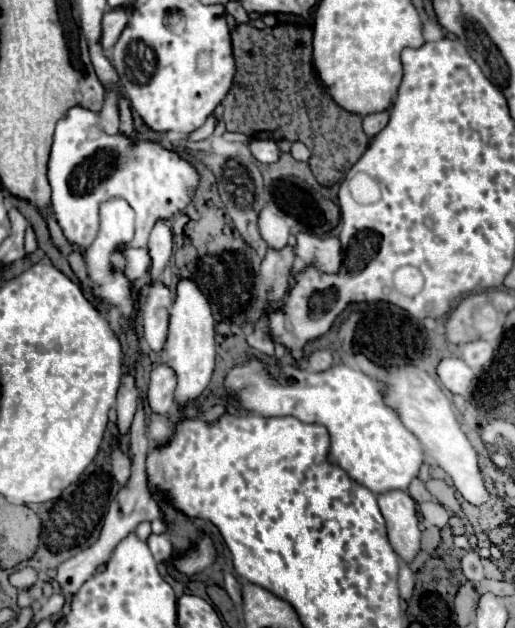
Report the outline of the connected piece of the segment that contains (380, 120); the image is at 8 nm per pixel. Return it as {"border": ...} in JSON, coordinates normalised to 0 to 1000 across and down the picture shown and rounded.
{"border":[[[753,175],[750,178],[734,178],[734,182],[718,182],[718,185],[711,185],[703,191],[703,204],[707,204],[715,220],[726,220],[750,197],[753,197]]]}

